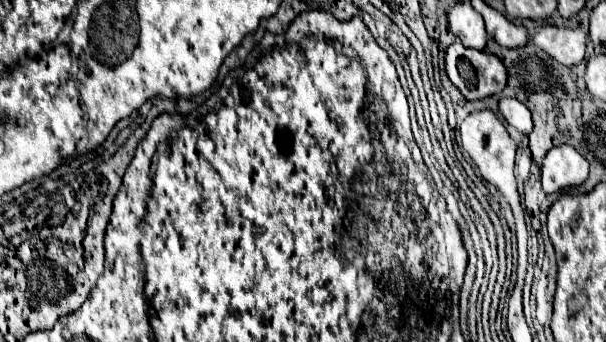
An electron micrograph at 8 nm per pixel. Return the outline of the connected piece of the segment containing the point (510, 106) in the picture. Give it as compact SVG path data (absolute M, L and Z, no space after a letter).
M503 97L499 101L499 109L501 109L505 121L509 125L513 125L519 133L523 133L523 135L529 135L531 133L531 129L533 129L531 113L529 113L529 109L521 101L511 99L511 97Z

